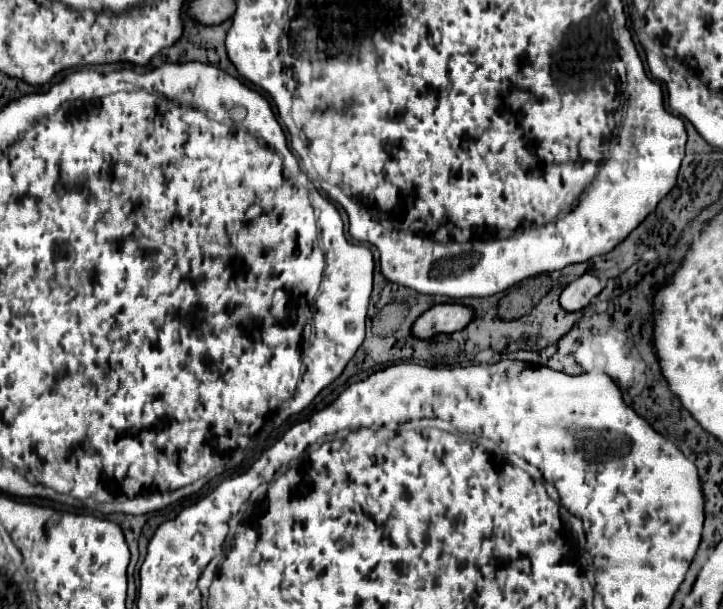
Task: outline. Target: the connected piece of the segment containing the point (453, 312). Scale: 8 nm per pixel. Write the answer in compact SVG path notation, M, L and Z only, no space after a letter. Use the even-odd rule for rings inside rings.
M435 304L425 314L421 314L413 326L417 338L429 338L433 334L463 330L475 318L475 310L465 304Z

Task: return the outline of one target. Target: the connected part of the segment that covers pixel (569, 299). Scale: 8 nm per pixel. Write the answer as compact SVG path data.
M583 274L581 278L573 280L573 282L563 290L559 302L561 302L561 306L563 306L565 310L577 312L577 310L585 308L585 306L591 302L591 298L599 296L601 290L603 290L603 286L601 286L601 282L599 282L597 276L593 276L593 274Z

